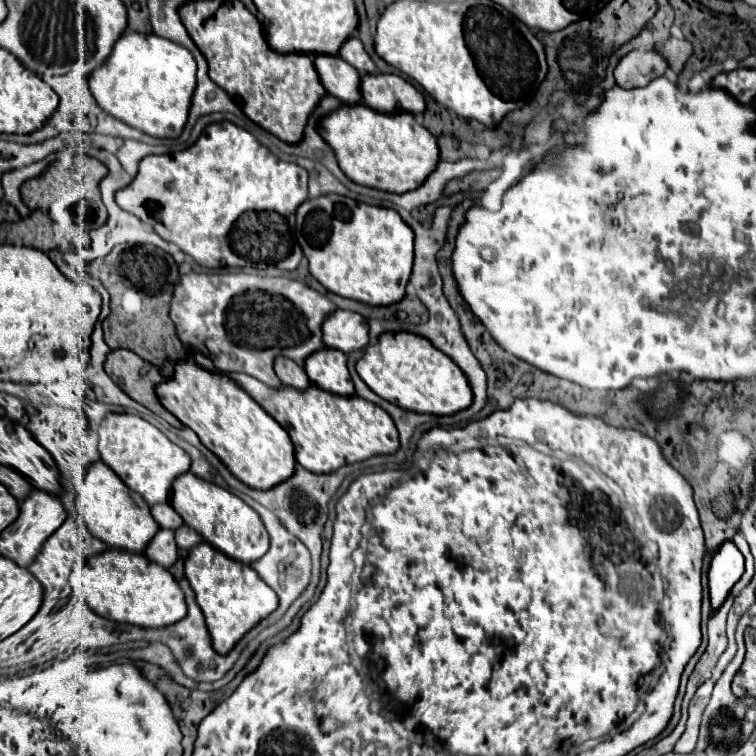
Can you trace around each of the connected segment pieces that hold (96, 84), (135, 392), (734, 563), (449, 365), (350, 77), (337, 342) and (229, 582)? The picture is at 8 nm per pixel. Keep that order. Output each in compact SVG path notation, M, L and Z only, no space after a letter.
M126 32L116 42L108 62L90 76L92 96L104 112L156 138L178 138L182 134L194 88L194 56L184 46L156 34Z
M112 350L104 362L104 370L130 398L146 406L150 412L154 412L174 428L184 428L184 424L176 416L172 416L156 398L154 388L164 378L154 364L142 360L130 350Z
M726 542L714 554L714 560L708 570L712 612L716 612L724 604L732 586L740 580L742 572L744 572L744 556L740 554L740 550L732 542Z
M386 332L378 344L368 346L358 360L356 370L360 378L384 400L410 410L426 414L456 414L472 404L472 388L460 366L444 352L432 346L422 336L410 332Z
M326 54L316 56L314 64L328 94L336 96L348 106L362 102L362 94L360 94L362 76L356 68L352 68L340 56L326 56Z
M336 310L324 322L324 344L344 354L368 346L368 320L350 310Z
M200 542L190 550L184 562L184 572L196 592L196 602L206 616L212 646L218 654L228 654L248 630L278 608L276 592L248 564L228 558L206 542Z

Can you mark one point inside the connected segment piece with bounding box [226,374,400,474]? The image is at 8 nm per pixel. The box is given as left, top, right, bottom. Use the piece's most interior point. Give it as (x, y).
(329, 431)

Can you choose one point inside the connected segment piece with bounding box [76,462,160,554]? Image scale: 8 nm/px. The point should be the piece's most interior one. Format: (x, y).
(118, 516)

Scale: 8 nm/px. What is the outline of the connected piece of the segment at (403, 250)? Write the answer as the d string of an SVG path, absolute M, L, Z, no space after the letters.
M326 194L306 200L298 208L296 240L310 262L310 274L330 292L370 306L390 306L406 296L414 260L414 232L396 210Z

